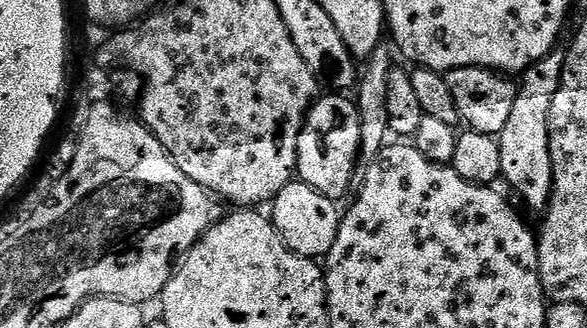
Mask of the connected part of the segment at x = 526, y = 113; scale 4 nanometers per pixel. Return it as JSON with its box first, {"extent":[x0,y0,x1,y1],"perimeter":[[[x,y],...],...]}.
{"extent":[497,50,566,214],"perimeter":[[[556,50],[545,54],[545,58],[541,58],[536,64],[531,64],[525,69],[518,81],[517,99],[513,102],[513,110],[505,130],[501,130],[501,134],[497,137],[501,150],[502,179],[507,180],[508,186],[523,199],[525,207],[532,208],[533,211],[539,212],[538,214],[546,213],[553,190],[553,158],[549,146],[549,110],[553,110],[553,94],[557,94],[561,84],[561,74],[565,70],[566,57],[566,51]]]}

